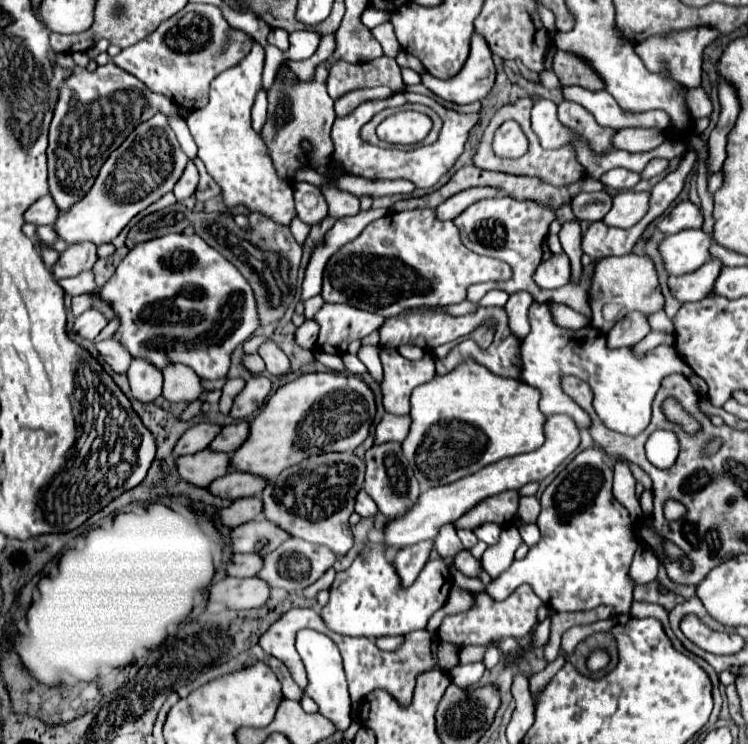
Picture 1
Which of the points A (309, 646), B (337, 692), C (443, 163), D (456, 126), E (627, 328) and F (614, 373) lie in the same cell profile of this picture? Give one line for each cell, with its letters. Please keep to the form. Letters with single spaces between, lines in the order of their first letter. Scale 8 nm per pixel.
A B
C D
E
F

